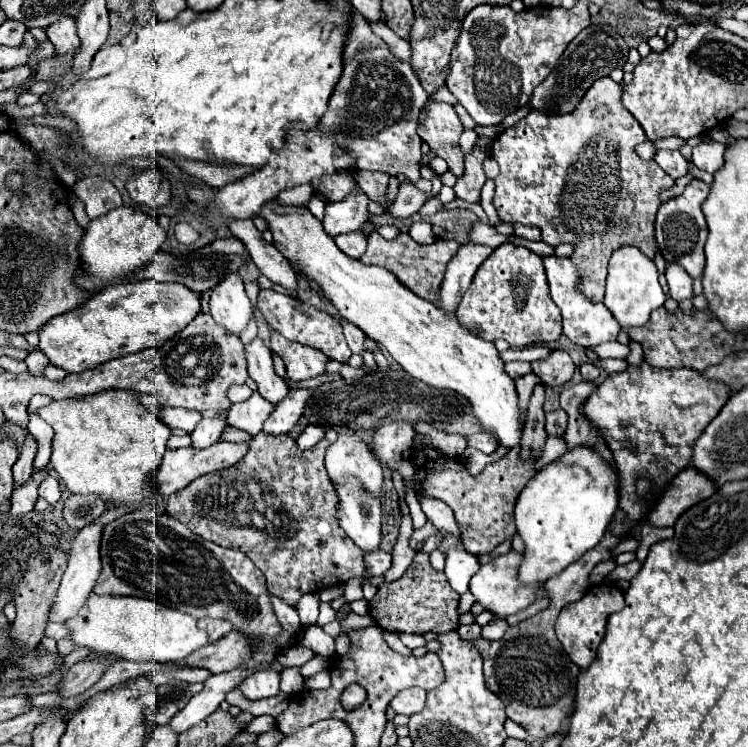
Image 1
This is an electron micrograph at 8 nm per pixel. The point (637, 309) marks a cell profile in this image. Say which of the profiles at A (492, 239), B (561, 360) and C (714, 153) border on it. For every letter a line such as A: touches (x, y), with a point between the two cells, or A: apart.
A: apart
B: apart
C: apart

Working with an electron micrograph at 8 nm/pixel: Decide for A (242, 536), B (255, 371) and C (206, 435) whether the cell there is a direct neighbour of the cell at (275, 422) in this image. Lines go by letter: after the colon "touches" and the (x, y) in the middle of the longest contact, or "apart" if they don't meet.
A: touches (274, 434)
B: touches (283, 398)
C: apart

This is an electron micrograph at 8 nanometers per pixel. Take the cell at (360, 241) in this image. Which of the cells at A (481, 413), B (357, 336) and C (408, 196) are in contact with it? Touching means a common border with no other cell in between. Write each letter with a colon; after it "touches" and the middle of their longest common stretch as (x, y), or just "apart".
A: touches (342, 251)
B: apart
C: apart

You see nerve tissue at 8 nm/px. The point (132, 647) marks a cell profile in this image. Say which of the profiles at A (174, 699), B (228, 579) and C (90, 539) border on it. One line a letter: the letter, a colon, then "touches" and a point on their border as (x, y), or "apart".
A: apart
B: touches (149, 599)
C: touches (79, 610)

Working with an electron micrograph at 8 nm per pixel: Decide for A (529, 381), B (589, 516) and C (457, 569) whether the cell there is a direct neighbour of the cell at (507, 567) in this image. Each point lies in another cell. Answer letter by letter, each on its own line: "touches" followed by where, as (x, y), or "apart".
A: apart
B: touches (523, 582)
C: touches (472, 577)

